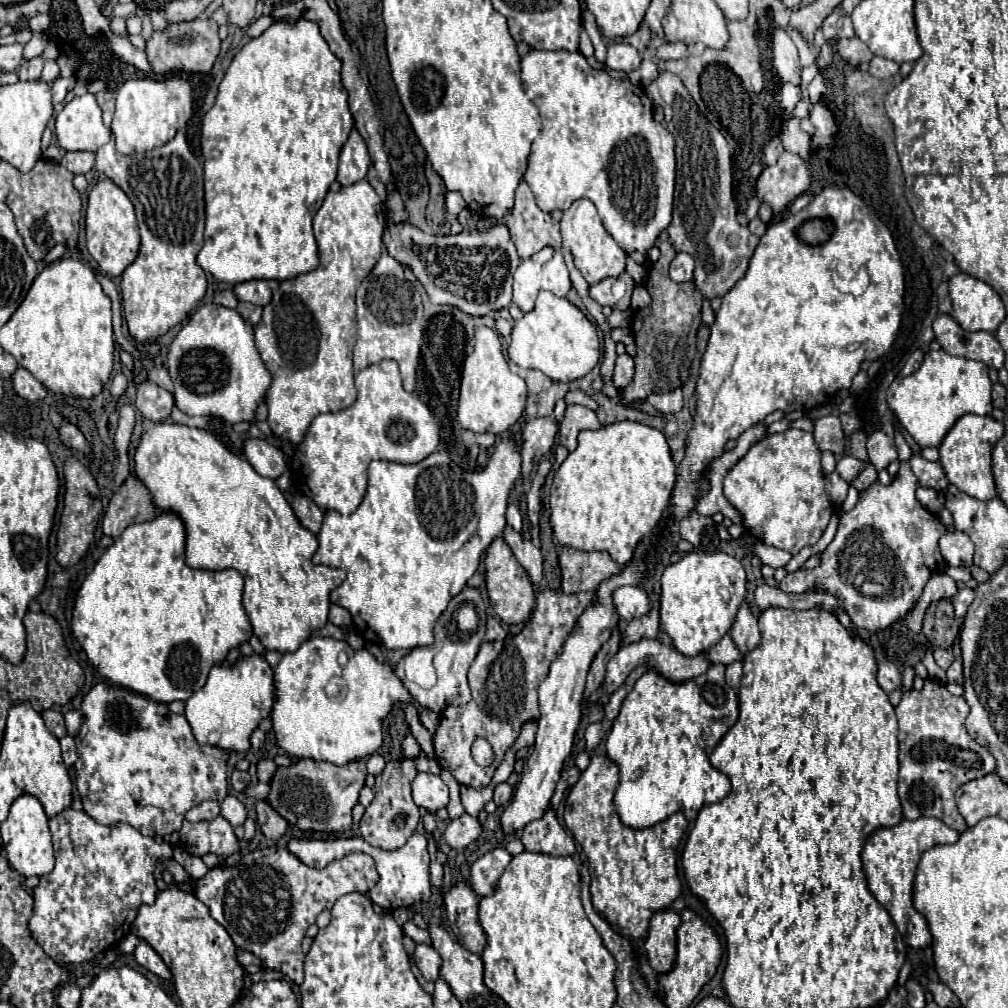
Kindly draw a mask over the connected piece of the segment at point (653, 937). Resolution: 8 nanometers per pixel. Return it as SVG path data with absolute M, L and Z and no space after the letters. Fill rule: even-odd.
M671 908L659 910L651 918L645 950L647 950L647 962L655 972L671 970L675 960L675 930L679 924L681 924L679 914Z

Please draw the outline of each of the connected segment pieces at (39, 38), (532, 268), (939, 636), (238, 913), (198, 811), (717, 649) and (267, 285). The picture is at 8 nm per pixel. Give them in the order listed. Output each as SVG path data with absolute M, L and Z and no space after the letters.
M35 32L33 34L33 38L27 42L27 46L25 46L25 60L31 60L31 58L37 58L37 56L41 56L41 52L43 52L43 44L45 44L47 40L45 40L45 36L41 34L41 32Z
M543 248L531 258L523 260L519 268L513 274L513 302L521 308L521 312L531 312L535 298L541 290L549 290L555 296L565 296L571 290L571 280L569 280L569 270L563 262L563 254L555 248Z
M949 600L933 602L925 612L923 634L933 646L951 648L955 636L959 632L959 624L955 622L955 614Z
M269 846L255 850L241 858L235 866L215 866L203 878L197 880L195 896L211 910L211 916L229 932L235 946L239 950L255 954L263 962L263 970L279 970L293 984L303 984L303 964L305 954L301 952L301 940L307 934L307 928L315 924L315 918L323 910L331 910L335 900L349 892L369 892L379 880L375 870L375 862L371 856L355 852L347 854L341 860L331 862L323 870L305 866L299 858L295 858L287 848Z
M205 800L205 802L201 802L197 808L193 808L193 810L189 810L187 814L185 814L185 818L189 820L189 822L199 822L199 820L211 820L211 818L217 818L219 816L219 802L217 800Z
M729 634L723 636L721 642L717 642L713 648L709 648L705 652L705 656L711 660L711 662L721 662L721 664L731 664L731 662L743 662L743 654L739 654L739 650L735 650L735 644L733 644L733 638Z
M251 280L251 282L237 284L233 292L239 300L245 300L257 306L267 306L267 302L271 302L271 296L277 288L279 288L279 282L275 280Z

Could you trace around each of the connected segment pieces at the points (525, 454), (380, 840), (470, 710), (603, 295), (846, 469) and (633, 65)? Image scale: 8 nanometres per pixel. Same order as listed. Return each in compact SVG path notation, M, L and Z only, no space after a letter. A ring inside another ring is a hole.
M549 416L535 418L527 422L521 430L521 458L523 458L523 478L527 478L533 470L533 466L553 448L557 438L557 422Z
M405 758L405 760L397 760L397 762L389 762L385 766L385 770L377 776L377 782L373 786L373 802L365 808L365 814L359 822L359 830L361 836L375 848L383 848L383 850L397 850L399 846L403 846L407 842L407 838L415 832L421 812L415 806L413 798L411 798L411 782L417 776L417 770L413 766L413 760Z
M541 590L537 594L537 604L531 620L523 626L523 630L517 636L505 638L499 650L491 646L491 642L485 642L479 648L479 654L469 668L471 702L457 708L447 706L447 710L443 710L441 714L443 718L433 736L439 766L449 770L459 784L477 790L487 786L503 754L513 746L515 738L519 736L521 726L529 720L539 718L537 688L547 678L547 670L551 668L551 662L559 656L559 650L567 640L567 634L575 630L579 614L583 614L583 610L587 610L587 606L591 604L595 604L593 592L563 594L555 590ZM475 738L485 738L493 746L495 760L489 766L475 764L471 756L471 744Z
M623 272L617 278L605 278L603 282L589 286L589 296L601 306L629 310L633 288L635 288L633 278L627 272Z
M843 456L843 458L837 462L837 472L839 472L839 476L841 476L843 480L853 482L853 480L857 478L857 474L859 474L865 466L867 466L865 462L861 462L861 460L853 458L853 456Z
M617 42L617 44L611 44L607 48L607 62L605 64L613 70L633 72L633 70L639 68L641 60L639 60L639 52L631 44Z

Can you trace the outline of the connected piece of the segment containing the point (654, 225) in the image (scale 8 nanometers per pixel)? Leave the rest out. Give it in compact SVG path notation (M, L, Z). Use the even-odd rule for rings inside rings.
M531 50L521 58L521 80L525 94L539 108L543 130L531 146L525 182L535 194L537 206L543 212L567 210L573 200L589 198L605 230L627 252L645 254L655 238L669 226L675 190L675 138L653 120L653 102L643 86L629 80L615 80L605 70L595 70L587 64L581 52L567 50Z

